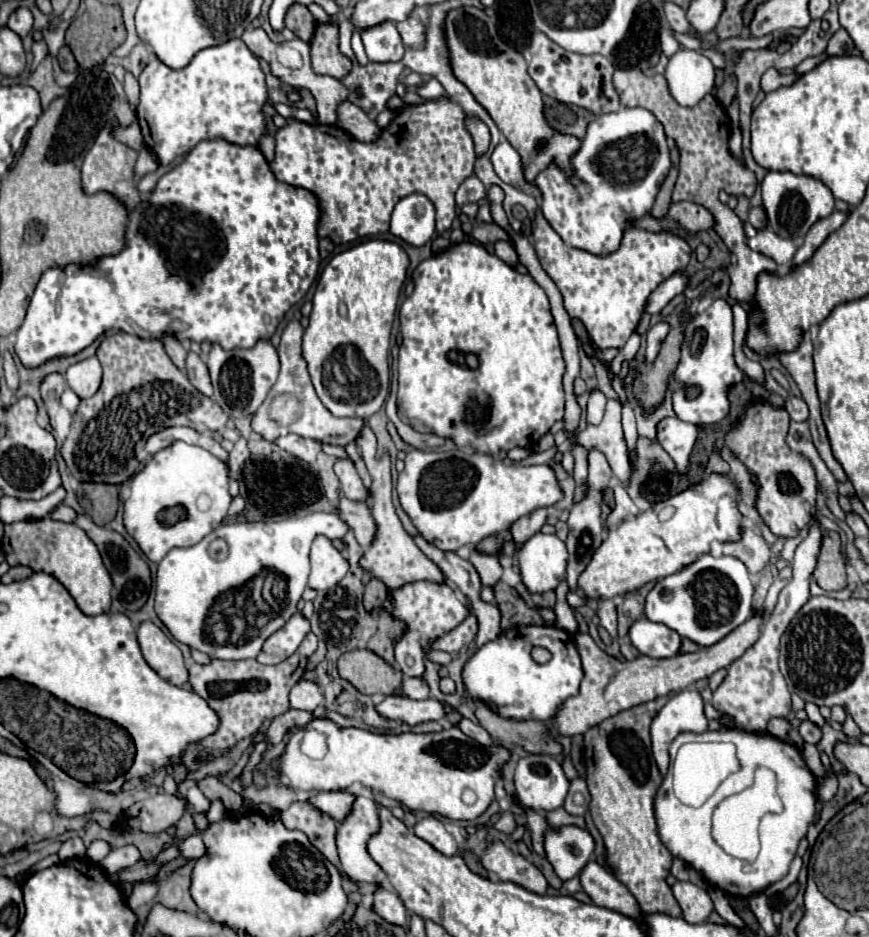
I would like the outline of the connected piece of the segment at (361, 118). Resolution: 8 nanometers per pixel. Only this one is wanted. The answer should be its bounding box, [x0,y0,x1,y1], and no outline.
[336,100,380,142]

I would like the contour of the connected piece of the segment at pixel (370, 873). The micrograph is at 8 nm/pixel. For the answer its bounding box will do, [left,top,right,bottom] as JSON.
[338,796,386,884]

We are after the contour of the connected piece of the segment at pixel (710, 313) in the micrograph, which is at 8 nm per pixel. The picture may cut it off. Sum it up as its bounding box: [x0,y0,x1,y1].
[674,298,744,426]

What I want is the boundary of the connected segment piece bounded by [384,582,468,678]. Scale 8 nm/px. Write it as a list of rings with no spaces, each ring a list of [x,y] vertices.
[[[414,582],[394,590],[384,602],[384,608],[390,610],[408,626],[408,630],[402,634],[400,642],[396,644],[396,662],[406,676],[414,676],[414,678],[424,678],[426,672],[422,650],[428,648],[428,644],[436,636],[444,636],[446,632],[454,630],[468,614],[464,602],[448,584],[434,584],[434,582]]]

